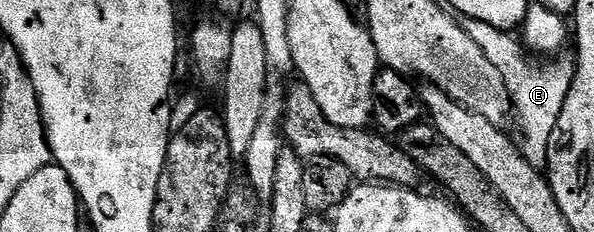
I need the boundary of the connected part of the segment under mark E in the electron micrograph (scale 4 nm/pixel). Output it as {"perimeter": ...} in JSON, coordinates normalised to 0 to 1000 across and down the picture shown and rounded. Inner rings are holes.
{"perimeter":[[[776,78],[774,108],[793,172],[813,216],[813,241],[827,259],[840,328],[847,328],[847,362],[864,427],[867,526],[877,539],[874,642],[879,672],[902,733],[916,737],[923,720],[921,638],[928,603],[928,569],[934,569],[934,534],[941,534],[941,483],[948,483],[948,431],[955,431],[955,397],[965,358],[966,272],[918,267],[909,284],[889,250],[886,203],[870,190],[865,151],[854,129],[827,121],[827,103],[813,103],[806,86]],[[886,233],[886,237],[884,237]]]}

